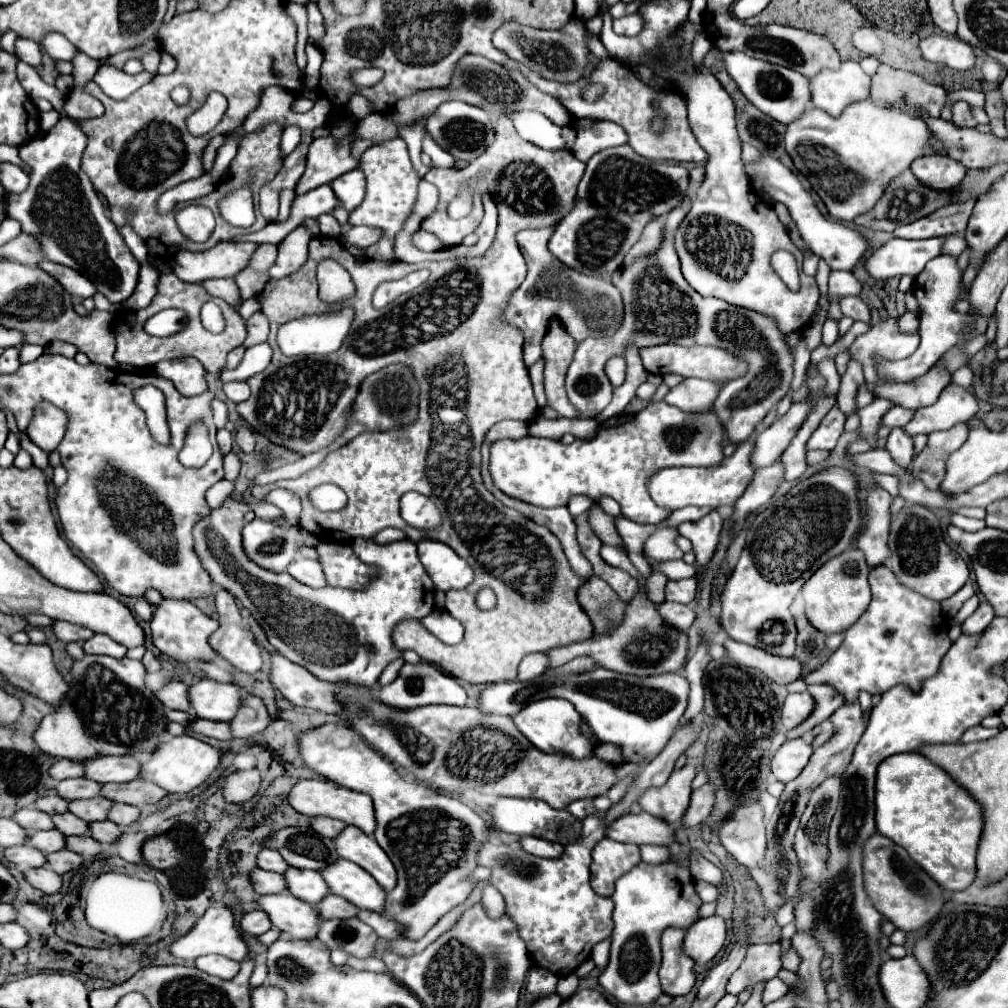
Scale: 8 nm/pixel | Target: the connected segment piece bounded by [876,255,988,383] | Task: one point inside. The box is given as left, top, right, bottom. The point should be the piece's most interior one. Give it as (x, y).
(937, 288)

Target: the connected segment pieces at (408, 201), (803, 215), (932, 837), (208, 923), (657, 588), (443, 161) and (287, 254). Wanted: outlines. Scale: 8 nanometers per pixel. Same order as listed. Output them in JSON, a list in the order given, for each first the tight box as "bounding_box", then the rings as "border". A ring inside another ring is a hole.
[{"bounding_box":[348,137,420,263],"border":[[[400,137],[364,151],[364,155],[360,159],[360,169],[366,175],[366,195],[364,195],[364,201],[350,213],[348,223],[382,229],[384,235],[380,237],[380,241],[370,245],[364,253],[368,259],[378,259],[378,261],[390,263],[396,259],[394,257],[394,239],[402,231],[406,219],[412,215],[412,209],[416,205],[420,177],[414,171],[406,143]]]},{"bounding_box":[744,155,866,271],"border":[[[762,155],[758,161],[744,165],[744,171],[746,171],[746,175],[748,175],[750,179],[762,181],[764,191],[766,191],[774,201],[778,201],[778,203],[782,203],[782,205],[788,207],[792,219],[796,221],[796,225],[798,225],[798,229],[800,229],[804,241],[810,245],[812,253],[816,253],[818,257],[826,259],[826,263],[828,263],[832,269],[852,271],[854,265],[856,265],[858,261],[862,261],[862,257],[864,257],[864,253],[866,253],[866,239],[864,239],[858,231],[854,231],[854,229],[850,229],[850,227],[846,227],[846,225],[842,225],[842,223],[838,223],[838,221],[830,221],[830,219],[822,217],[822,213],[818,211],[814,199],[810,197],[808,191],[804,191],[804,187],[802,187],[802,183],[798,181],[798,177],[796,177],[788,167],[784,167],[778,159],[770,157],[770,155]]]},{"bounding_box":[878,753,984,891],"border":[[[898,753],[884,759],[878,767],[878,833],[904,847],[948,891],[962,891],[976,879],[976,851],[984,831],[982,815],[982,805],[922,753]]]},{"bounding_box":[170,903,248,961],"border":[[[212,903],[208,907],[208,911],[204,913],[204,917],[194,925],[194,929],[184,935],[184,937],[178,937],[172,945],[170,945],[170,951],[174,957],[178,959],[184,959],[184,961],[192,961],[200,955],[210,955],[210,953],[216,953],[216,955],[224,955],[232,961],[244,961],[248,957],[248,945],[244,943],[242,935],[240,935],[240,929],[236,925],[236,919],[234,919],[234,911],[224,905],[224,903]]]},{"bounding_box":[646,573,666,601],"border":[[[652,573],[646,581],[646,593],[648,597],[652,597],[652,601],[664,601],[664,585],[666,585],[666,577],[662,573]]]},{"bounding_box":[424,135,454,167],"border":[[[430,135],[424,137],[424,153],[432,159],[436,167],[450,167],[454,163],[454,157],[448,151],[444,151]]]},{"bounding_box":[268,229,312,279],"border":[[[294,229],[286,241],[278,247],[276,263],[268,269],[272,279],[280,279],[296,272],[305,263],[308,255],[308,243],[312,235],[308,229]]]}]

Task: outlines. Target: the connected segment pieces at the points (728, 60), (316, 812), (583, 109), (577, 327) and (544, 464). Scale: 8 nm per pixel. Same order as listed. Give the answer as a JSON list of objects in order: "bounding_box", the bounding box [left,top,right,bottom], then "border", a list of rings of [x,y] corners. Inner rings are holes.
[{"bounding_box":[724,51,810,125],"border":[[[730,51],[724,53],[724,65],[726,71],[730,73],[730,77],[738,83],[740,91],[746,95],[746,99],[760,107],[760,111],[764,111],[766,115],[772,115],[772,119],[788,125],[792,121],[796,121],[806,107],[810,107],[810,81],[788,69],[788,67],[780,67],[780,65],[772,65],[768,61],[760,61],[760,59],[750,59],[748,55],[740,53],[740,51]]]},{"bounding_box":[288,779,376,835],"border":[[[306,779],[306,781],[298,781],[296,787],[290,791],[288,797],[290,805],[306,815],[306,817],[332,817],[332,819],[340,819],[346,825],[354,825],[358,829],[362,829],[366,835],[372,835],[376,829],[376,817],[374,817],[374,807],[372,807],[372,797],[366,793],[358,793],[358,791],[350,791],[346,787],[340,787],[332,781],[318,781],[318,779]]]},{"bounding_box":[494,51,708,163],"border":[[[502,51],[500,55],[494,55],[494,63],[500,63],[504,67],[512,67],[512,69],[520,69],[522,75],[530,81],[530,83],[536,83],[536,87],[542,91],[542,93],[548,93],[552,97],[556,97],[574,117],[590,117],[590,119],[608,119],[608,121],[614,121],[614,123],[620,123],[620,125],[628,131],[628,137],[630,137],[630,147],[648,157],[648,159],[658,159],[658,161],[668,161],[668,159],[674,159],[674,161],[696,161],[696,163],[702,163],[708,159],[708,153],[698,145],[698,141],[694,139],[692,131],[690,131],[690,123],[688,123],[688,117],[686,117],[686,99],[678,93],[678,91],[656,91],[654,87],[646,85],[646,83],[640,83],[640,79],[628,69],[624,67],[620,61],[616,59],[604,59],[604,67],[596,67],[592,71],[592,75],[586,77],[586,81],[578,81],[578,83],[558,83],[558,81],[546,81],[542,79],[540,75],[532,73],[528,67],[512,61],[510,57],[506,57]],[[590,83],[600,83],[604,85],[604,93],[598,101],[586,101],[582,97],[582,89]],[[658,101],[660,109],[664,111],[654,111],[652,103]],[[656,113],[662,113],[666,115],[668,119],[668,129],[664,135],[656,137],[652,131],[650,131],[650,121]]]},{"bounding_box":[504,227,622,367],"border":[[[552,227],[538,231],[518,231],[516,241],[528,263],[528,277],[518,287],[516,293],[510,295],[508,307],[504,309],[504,321],[518,327],[524,335],[524,363],[532,367],[540,355],[540,341],[548,329],[550,315],[556,315],[566,331],[580,343],[586,337],[606,337],[614,335],[622,323],[622,299],[620,291],[610,283],[610,279],[588,277],[564,267],[556,257],[548,251],[548,239],[552,237]]]},{"bounding_box":[490,403,724,523],"border":[[[650,403],[638,415],[618,415],[616,419],[608,419],[608,423],[602,423],[596,437],[590,441],[576,439],[572,445],[562,445],[560,441],[538,437],[526,437],[520,441],[496,441],[496,445],[490,447],[490,473],[496,487],[502,489],[506,495],[536,507],[560,507],[566,505],[572,495],[588,495],[594,501],[598,501],[602,495],[610,495],[620,503],[622,515],[626,519],[632,519],[636,523],[660,523],[670,515],[670,511],[660,511],[660,507],[656,507],[656,503],[648,499],[644,487],[648,475],[664,467],[718,465],[724,459],[722,439],[724,427],[714,409],[696,415],[684,413],[678,407],[670,407],[666,403]]]}]

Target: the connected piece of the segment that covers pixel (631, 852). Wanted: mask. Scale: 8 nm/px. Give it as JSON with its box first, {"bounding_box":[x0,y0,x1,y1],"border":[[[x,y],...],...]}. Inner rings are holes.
{"bounding_box":[592,839,638,897],"border":[[[602,839],[592,851],[592,889],[602,897],[610,897],[614,891],[614,883],[638,863],[638,845]]]}

